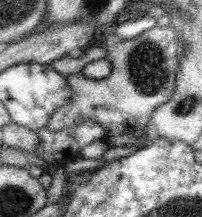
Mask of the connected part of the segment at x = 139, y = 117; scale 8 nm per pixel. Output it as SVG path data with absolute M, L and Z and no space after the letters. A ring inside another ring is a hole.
M171 25L165 27L151 27L143 31L139 37L117 38L113 33L105 37L106 54L103 58L111 65L110 73L103 79L90 79L81 74L81 71L66 76L67 83L72 87L73 97L70 98L69 105L61 106L53 112L49 120L49 130L71 130L75 122L81 122L84 118L95 120L106 127L103 142L108 147L137 146L139 139L144 137L145 126L149 123L154 109L160 104L165 104L173 94L175 88L175 68L179 68L179 56L183 54L181 50L181 37L177 30Z

